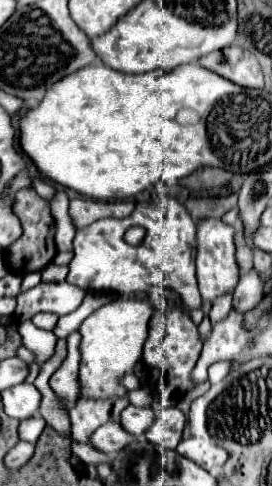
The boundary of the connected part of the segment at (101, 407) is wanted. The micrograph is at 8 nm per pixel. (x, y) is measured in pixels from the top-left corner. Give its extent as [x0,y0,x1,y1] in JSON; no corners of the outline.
[70,398,112,442]

